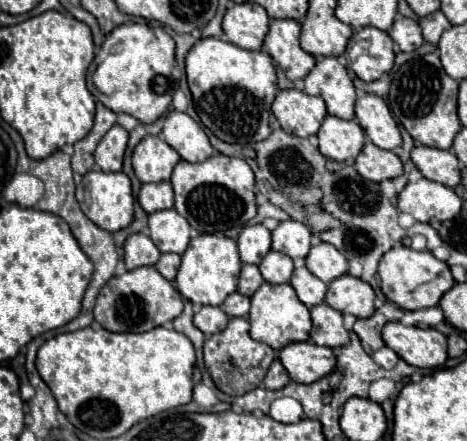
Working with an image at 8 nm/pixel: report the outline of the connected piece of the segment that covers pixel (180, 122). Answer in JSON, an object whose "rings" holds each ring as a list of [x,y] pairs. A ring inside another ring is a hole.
{"rings":[[[172,110],[166,114],[162,136],[186,162],[202,162],[214,154],[202,126],[184,112]]]}

